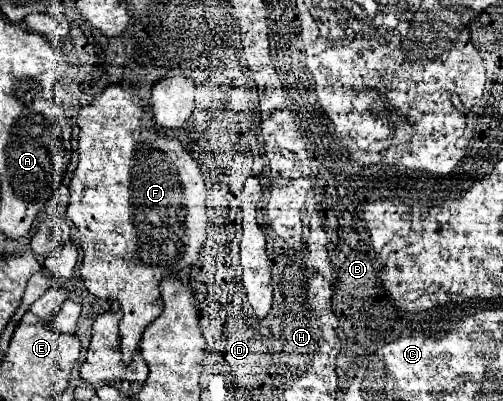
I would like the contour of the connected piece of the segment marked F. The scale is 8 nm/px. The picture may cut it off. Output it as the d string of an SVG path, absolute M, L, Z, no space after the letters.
M108 86L98 98L78 112L80 164L70 182L67 207L67 214L78 230L82 248L80 274L86 290L94 296L116 296L114 302L120 304L120 342L122 360L126 364L130 364L138 352L144 328L162 314L162 298L158 292L160 280L170 274L190 272L192 264L200 262L200 250L210 228L208 212L204 212L206 182L200 166L186 152L180 140L156 134L142 124L146 106L148 104L132 90L124 90L124 86Z

